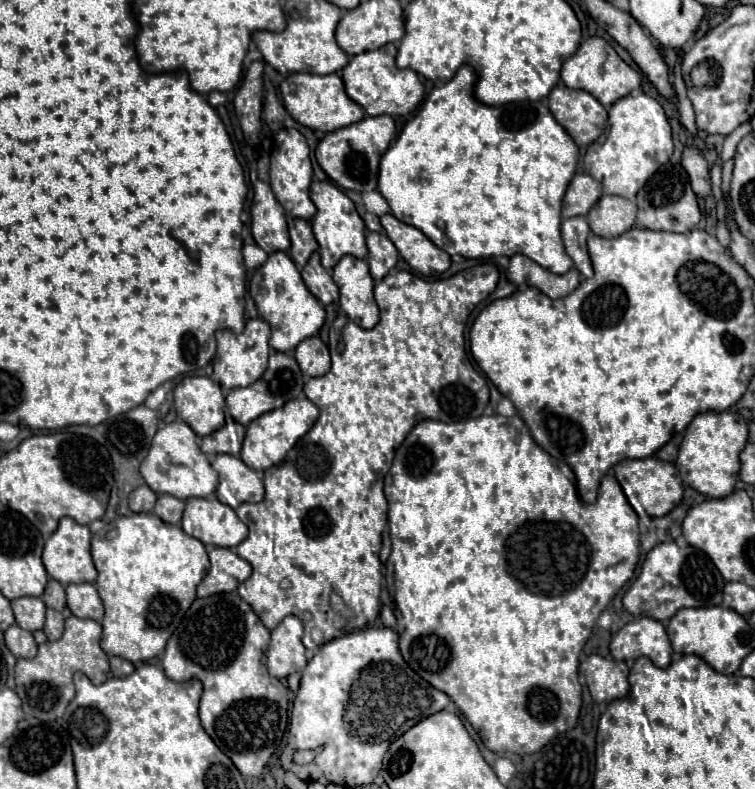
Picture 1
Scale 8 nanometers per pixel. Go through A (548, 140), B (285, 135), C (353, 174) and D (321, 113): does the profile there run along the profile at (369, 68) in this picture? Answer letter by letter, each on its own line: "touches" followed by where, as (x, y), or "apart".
A: touches (419, 105)
B: apart
C: touches (381, 115)
D: touches (350, 96)

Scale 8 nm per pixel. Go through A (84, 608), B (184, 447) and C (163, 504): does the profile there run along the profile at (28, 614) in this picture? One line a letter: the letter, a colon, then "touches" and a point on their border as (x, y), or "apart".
A: apart
B: apart
C: apart

